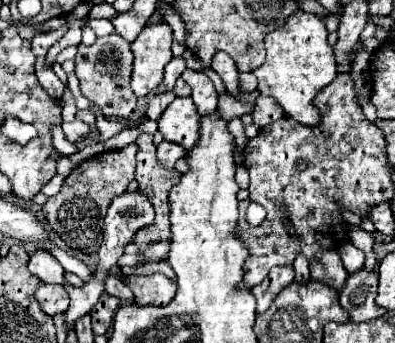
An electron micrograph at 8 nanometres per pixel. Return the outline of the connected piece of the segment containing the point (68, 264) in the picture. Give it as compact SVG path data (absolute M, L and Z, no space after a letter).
M38 242L38 248L49 251L61 264L66 272L73 273L81 278L81 280L90 280L92 272L79 259L70 256L65 251L56 248L52 243Z

